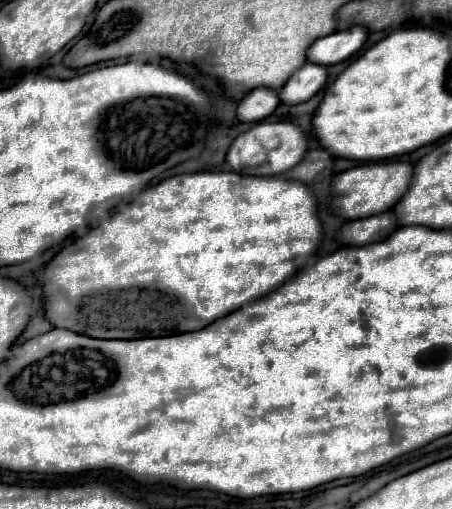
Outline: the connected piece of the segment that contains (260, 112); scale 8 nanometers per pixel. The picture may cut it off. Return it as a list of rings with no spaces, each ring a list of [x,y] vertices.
[[[258,87],[254,91],[250,91],[236,109],[236,119],[242,123],[250,123],[250,121],[262,121],[264,117],[268,117],[274,109],[278,107],[278,95],[270,89]]]

